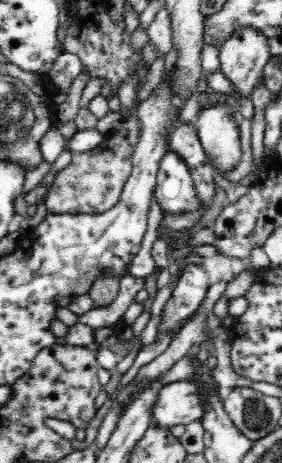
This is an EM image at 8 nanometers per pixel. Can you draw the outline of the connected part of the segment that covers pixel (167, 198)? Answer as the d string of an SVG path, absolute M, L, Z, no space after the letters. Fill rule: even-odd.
M170 149L160 160L153 194L161 209L170 213L188 213L200 207L188 165Z

